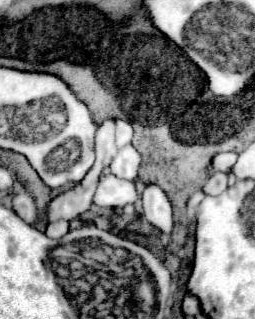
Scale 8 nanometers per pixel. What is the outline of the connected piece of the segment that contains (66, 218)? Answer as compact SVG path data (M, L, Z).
M93 167L81 183L77 183L73 189L61 193L59 197L51 199L51 203L47 207L51 239L63 237L69 231L69 221L85 215L91 209L91 199L93 199L95 187L99 183L99 173L101 171L95 171L95 167Z

